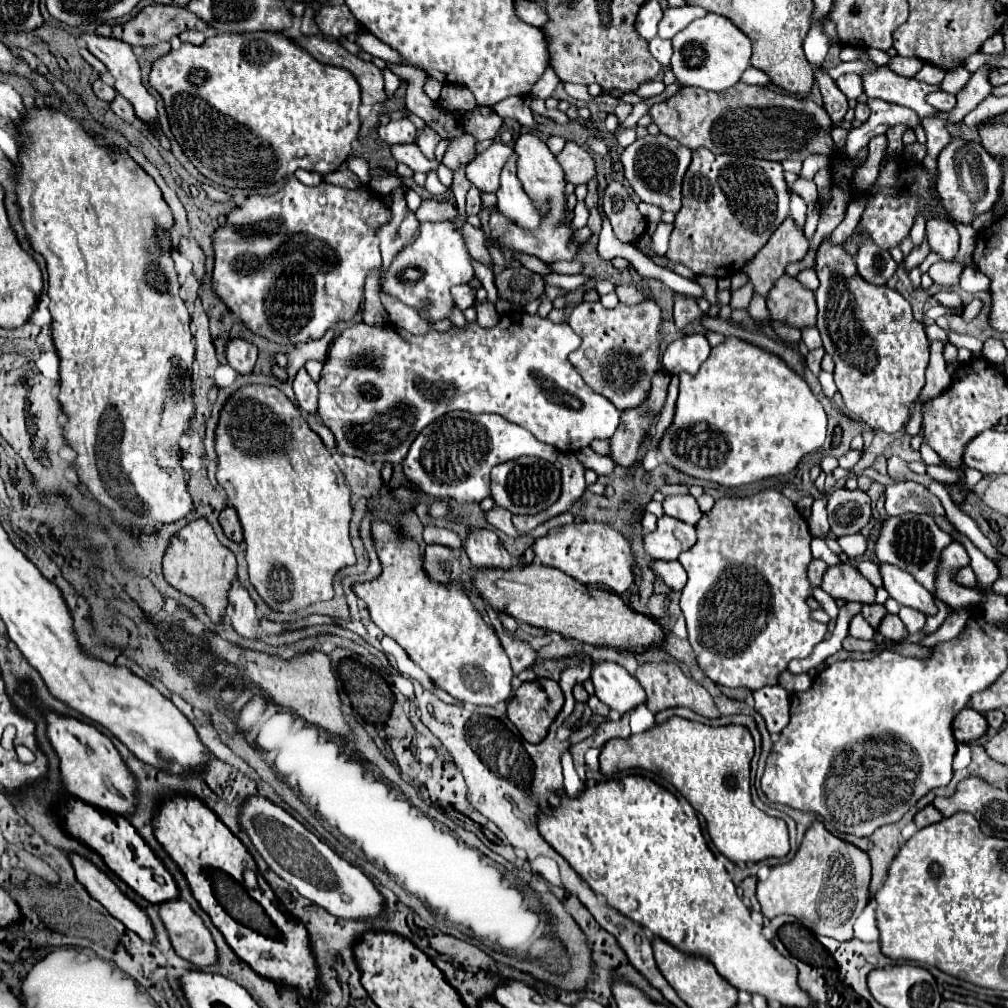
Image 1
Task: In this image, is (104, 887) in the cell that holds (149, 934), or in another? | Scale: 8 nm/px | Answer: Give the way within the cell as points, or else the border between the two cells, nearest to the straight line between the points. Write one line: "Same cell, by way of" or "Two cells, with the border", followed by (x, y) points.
Same cell, by way of (123, 910)

